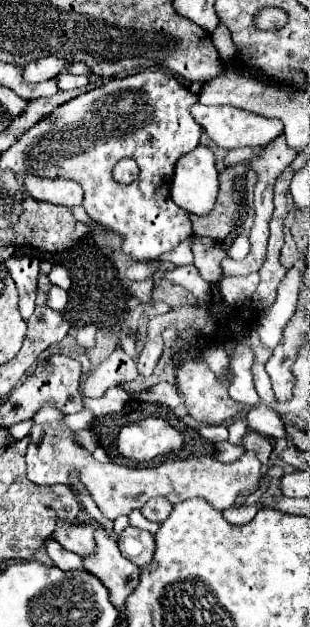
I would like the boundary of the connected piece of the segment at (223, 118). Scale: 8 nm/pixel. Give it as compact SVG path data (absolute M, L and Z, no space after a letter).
M202 103L192 105L192 117L196 119L196 123L202 125L202 129L208 133L208 137L222 149L236 149L236 147L264 147L268 145L272 139L276 139L284 125L278 119L266 119L248 111L242 111L238 107L208 107Z

